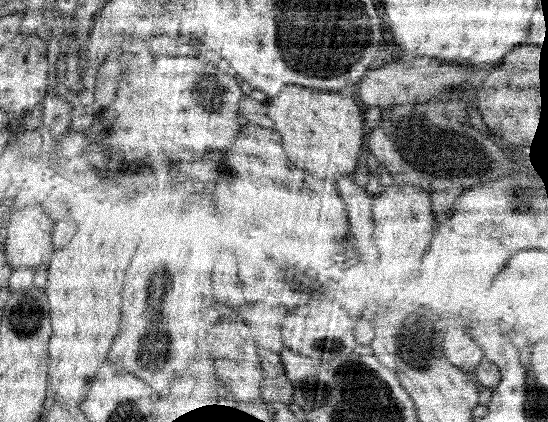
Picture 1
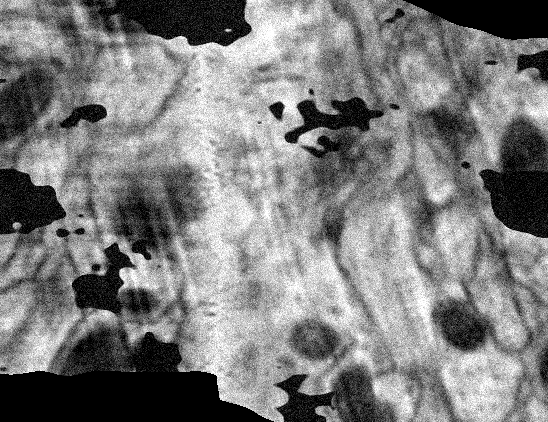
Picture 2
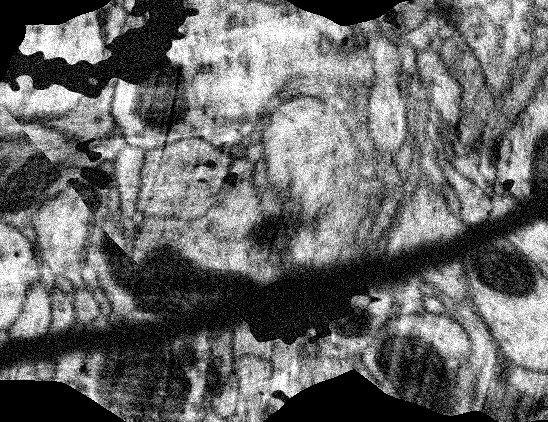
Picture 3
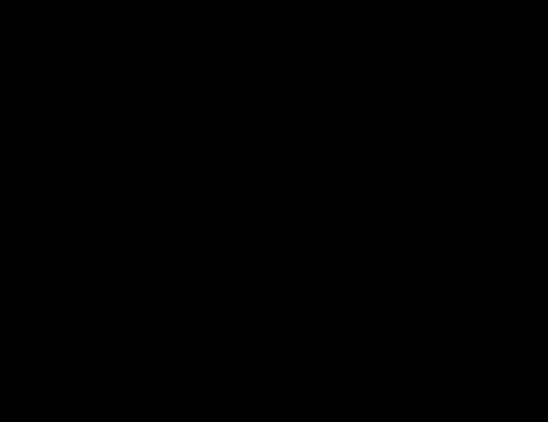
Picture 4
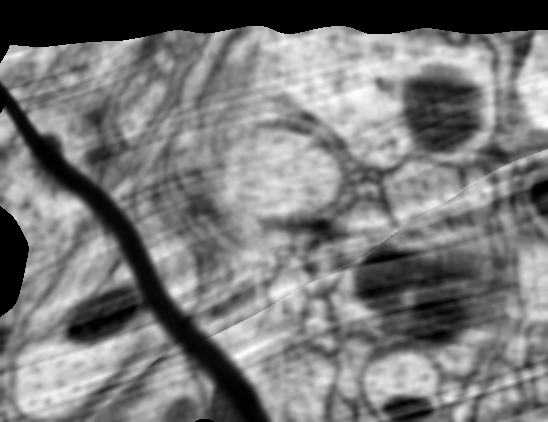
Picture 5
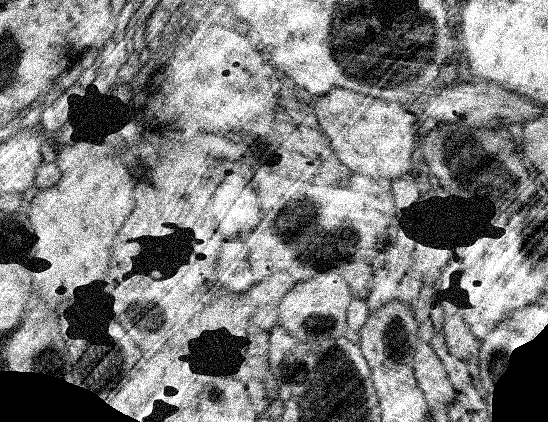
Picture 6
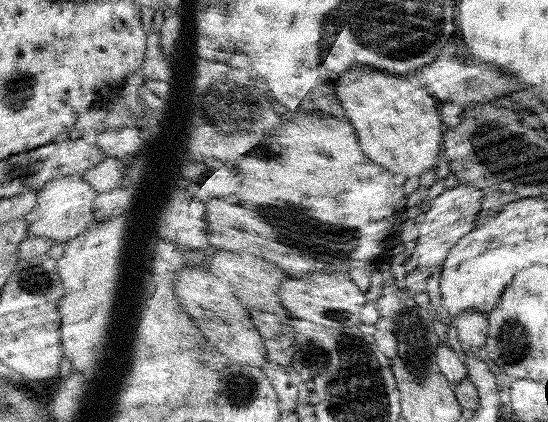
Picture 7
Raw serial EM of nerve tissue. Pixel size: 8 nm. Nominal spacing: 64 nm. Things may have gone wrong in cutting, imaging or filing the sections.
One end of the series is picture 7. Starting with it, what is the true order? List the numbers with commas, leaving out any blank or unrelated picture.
7, 1, 6, 2, 5, 3

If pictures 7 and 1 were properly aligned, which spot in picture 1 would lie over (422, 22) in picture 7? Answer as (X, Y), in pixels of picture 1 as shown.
(350, 38)

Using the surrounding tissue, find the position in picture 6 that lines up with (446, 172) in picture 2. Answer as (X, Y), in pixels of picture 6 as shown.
(54, 98)

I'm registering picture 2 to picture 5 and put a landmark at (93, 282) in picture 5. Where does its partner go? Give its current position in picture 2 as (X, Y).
(481, 301)

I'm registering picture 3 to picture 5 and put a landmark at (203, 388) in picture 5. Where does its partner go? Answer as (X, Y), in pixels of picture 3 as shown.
(459, 373)

